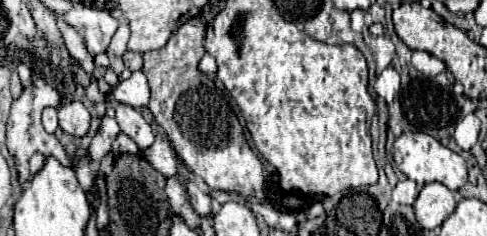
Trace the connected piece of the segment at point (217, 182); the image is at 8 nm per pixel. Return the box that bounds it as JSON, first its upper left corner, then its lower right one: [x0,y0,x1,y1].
[143,18,266,196]

